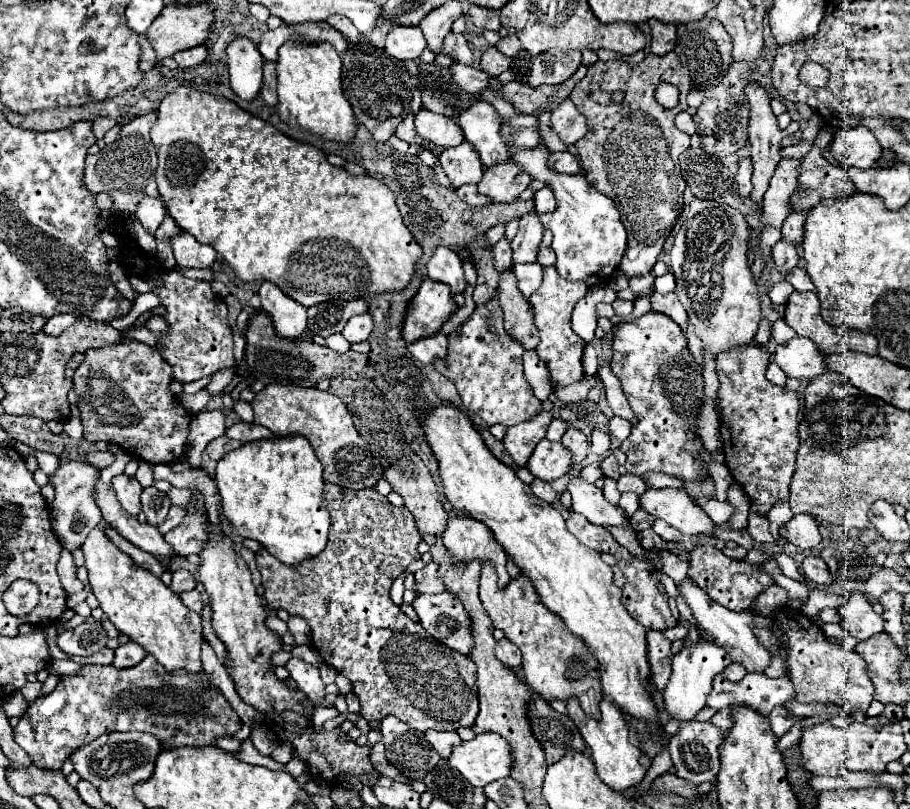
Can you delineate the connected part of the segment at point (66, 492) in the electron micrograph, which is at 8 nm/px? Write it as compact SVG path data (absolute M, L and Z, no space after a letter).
M68 461L68 463L60 463L58 471L50 477L50 483L56 489L56 499L52 503L50 515L52 515L52 529L54 535L58 537L60 545L68 551L76 551L82 547L84 539L88 537L88 533L102 521L100 509L92 499L94 493L94 481L98 477L98 469L80 461Z

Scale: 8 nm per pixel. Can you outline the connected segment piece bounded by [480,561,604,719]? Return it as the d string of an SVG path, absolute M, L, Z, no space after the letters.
M490 561L482 563L480 573L480 599L484 609L488 611L494 627L506 633L514 645L522 651L522 671L528 687L542 695L546 701L568 697L578 697L584 713L592 719L600 719L600 701L602 701L602 685L600 685L600 667L598 659L586 649L586 643L580 637L574 637L566 623L556 613L550 613L542 601L538 601L538 593L534 593L534 585L530 579L520 573L510 579L506 587L498 587L498 575L494 573L494 565Z

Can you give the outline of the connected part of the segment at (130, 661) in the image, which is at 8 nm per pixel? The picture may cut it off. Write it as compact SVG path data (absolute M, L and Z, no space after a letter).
M128 641L126 645L116 647L112 667L132 667L132 665L140 663L144 657L146 657L146 651L142 647L138 647L134 641Z

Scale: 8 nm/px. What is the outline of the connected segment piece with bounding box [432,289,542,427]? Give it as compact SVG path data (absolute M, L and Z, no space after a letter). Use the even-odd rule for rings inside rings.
M496 289L494 297L486 305L476 305L474 317L470 317L470 321L466 321L466 325L462 325L458 333L452 333L448 337L448 355L434 359L432 365L440 375L448 377L456 385L464 409L482 417L486 425L500 423L504 427L510 427L520 421L528 421L542 411L542 401L536 399L530 383L524 377L522 353L522 345L518 345L518 341L510 341L510 335L506 335L504 331L502 307L498 305ZM488 309L492 309L494 313L490 317L496 331L496 335L490 333L490 337L486 337Z

